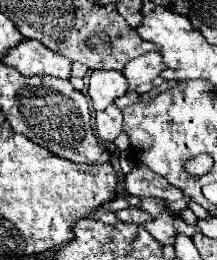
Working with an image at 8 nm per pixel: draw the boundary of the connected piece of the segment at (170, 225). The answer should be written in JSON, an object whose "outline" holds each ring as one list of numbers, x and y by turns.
{"outline":[[159,214,159,216,151,218,151,220,147,220,147,222,143,224,143,228,145,228,155,240,159,240,161,244,173,244,177,232,183,232,185,236,193,236,193,234,199,230,197,226,189,226,189,224,183,222,183,220,173,220,173,218,167,216,167,214]]}

